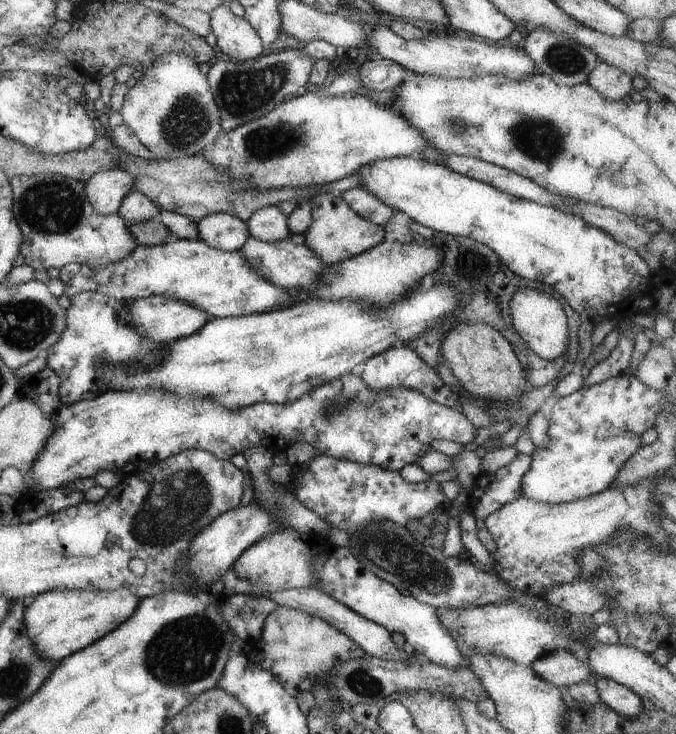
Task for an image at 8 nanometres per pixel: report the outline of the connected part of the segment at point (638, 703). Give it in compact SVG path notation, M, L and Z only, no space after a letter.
M606 677L593 680L601 702L624 717L637 717L644 708L641 698L629 688Z

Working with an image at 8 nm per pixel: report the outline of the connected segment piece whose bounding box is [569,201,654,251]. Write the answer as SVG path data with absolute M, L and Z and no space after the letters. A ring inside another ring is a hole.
M577 201L569 208L569 212L582 217L586 224L603 230L619 243L636 251L654 236L649 235L643 225L637 225L633 218L616 209Z

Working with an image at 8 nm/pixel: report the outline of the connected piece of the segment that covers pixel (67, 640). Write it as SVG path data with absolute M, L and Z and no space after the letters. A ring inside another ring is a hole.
M52 589L39 593L26 604L23 614L25 633L42 659L59 663L127 621L139 602L140 598L126 589Z

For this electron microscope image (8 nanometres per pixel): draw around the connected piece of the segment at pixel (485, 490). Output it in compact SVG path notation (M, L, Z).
M518 453L510 463L494 474L480 474L474 488L467 494L466 505L474 513L477 535L488 552L495 551L496 543L485 525L485 518L501 506L521 496L521 478L528 472L531 456Z

